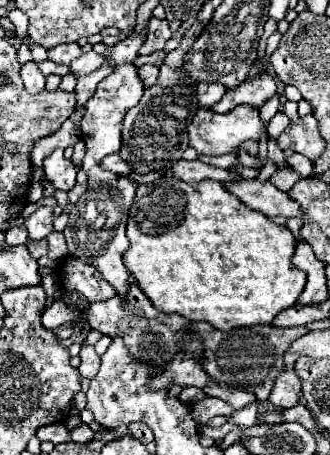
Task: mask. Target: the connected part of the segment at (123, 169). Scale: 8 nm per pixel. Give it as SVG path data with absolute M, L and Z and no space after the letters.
M117 153L103 157L101 167L107 169L107 171L113 171L113 173L117 173L117 175L127 175L127 173L131 173L131 167L129 167L125 161L121 161L121 157L119 157Z

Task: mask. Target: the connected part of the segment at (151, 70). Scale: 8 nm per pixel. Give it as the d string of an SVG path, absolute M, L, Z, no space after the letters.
M141 65L137 73L139 73L139 79L143 81L143 85L145 85L145 87L147 87L147 85L151 87L151 85L155 83L155 79L157 79L159 69L157 69L155 65Z

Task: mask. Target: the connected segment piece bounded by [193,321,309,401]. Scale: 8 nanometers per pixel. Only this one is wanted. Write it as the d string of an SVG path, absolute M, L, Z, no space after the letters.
M201 321L193 323L193 329L199 333L205 345L205 363L203 369L215 379L229 387L237 387L243 391L255 393L259 401L265 401L273 389L275 377L283 371L283 355L285 349L309 333L305 327L279 329L273 325L251 325L251 327L235 327L231 331L219 331L213 325Z

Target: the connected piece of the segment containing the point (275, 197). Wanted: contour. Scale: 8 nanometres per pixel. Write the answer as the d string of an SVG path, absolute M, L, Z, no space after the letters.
M235 181L235 183L225 183L227 191L231 191L233 195L237 195L247 207L255 209L255 211L261 211L263 215L267 217L285 217L285 219L291 219L291 217L299 217L303 219L305 223L305 217L303 217L303 209L299 209L299 203L297 201L291 201L289 195L281 189L277 189L271 181Z

